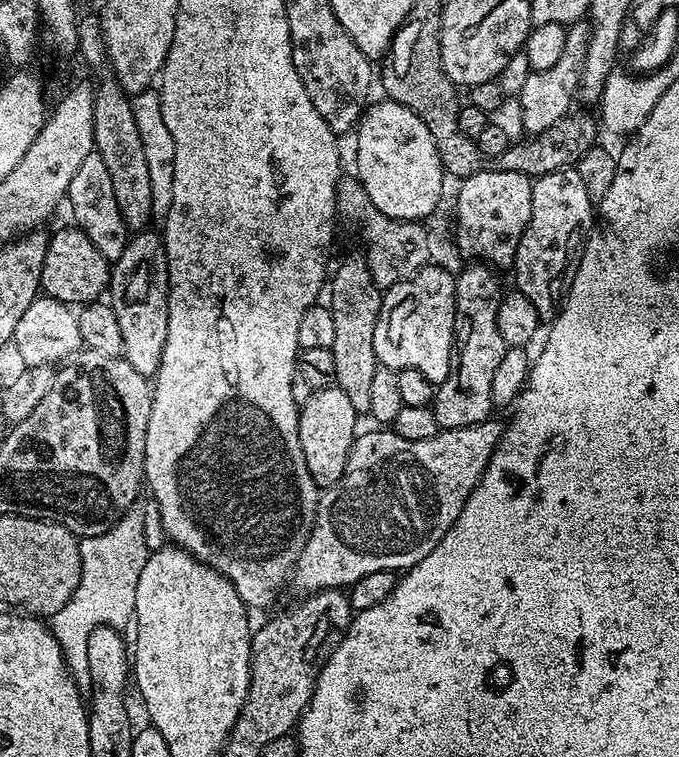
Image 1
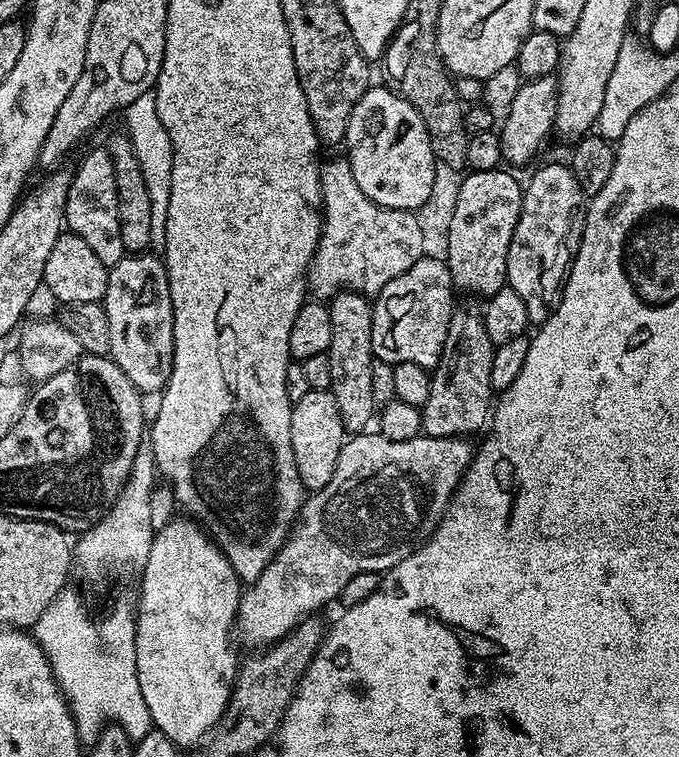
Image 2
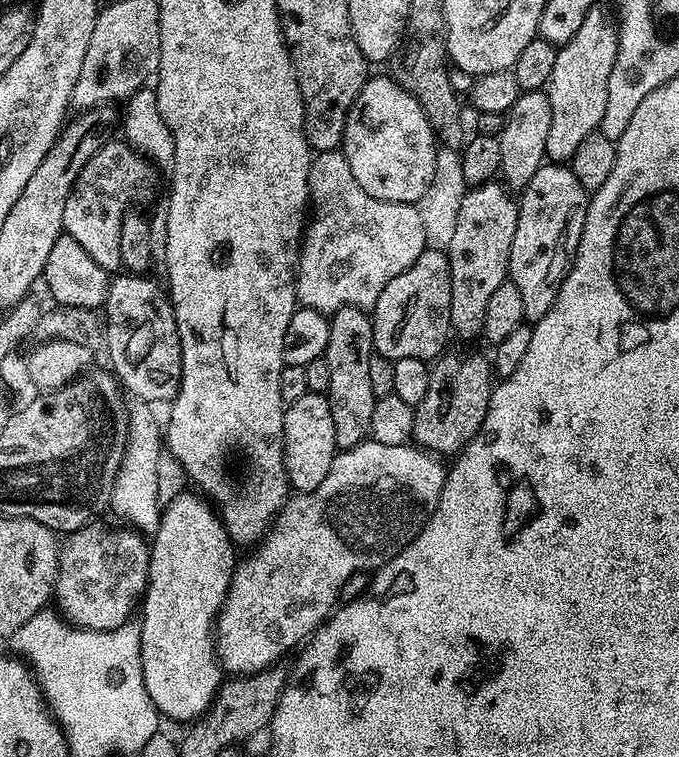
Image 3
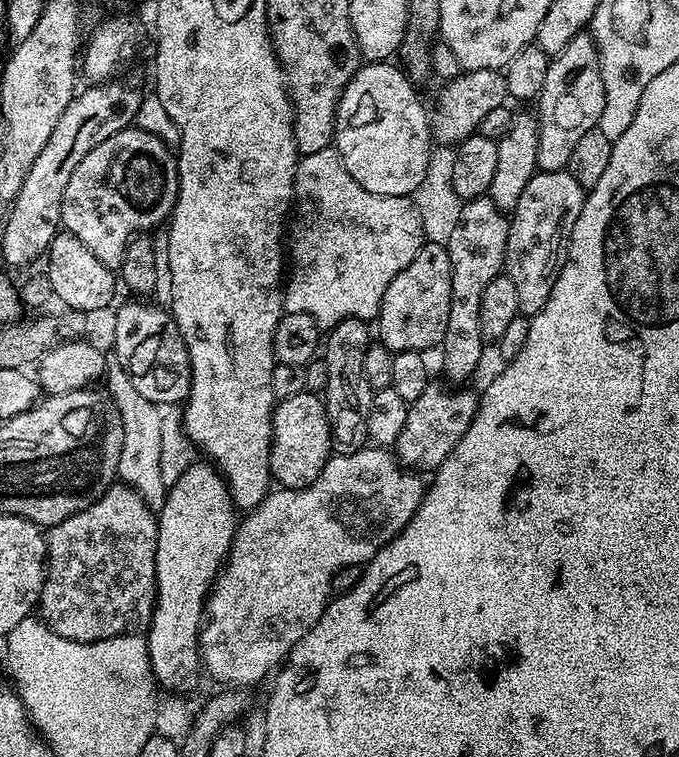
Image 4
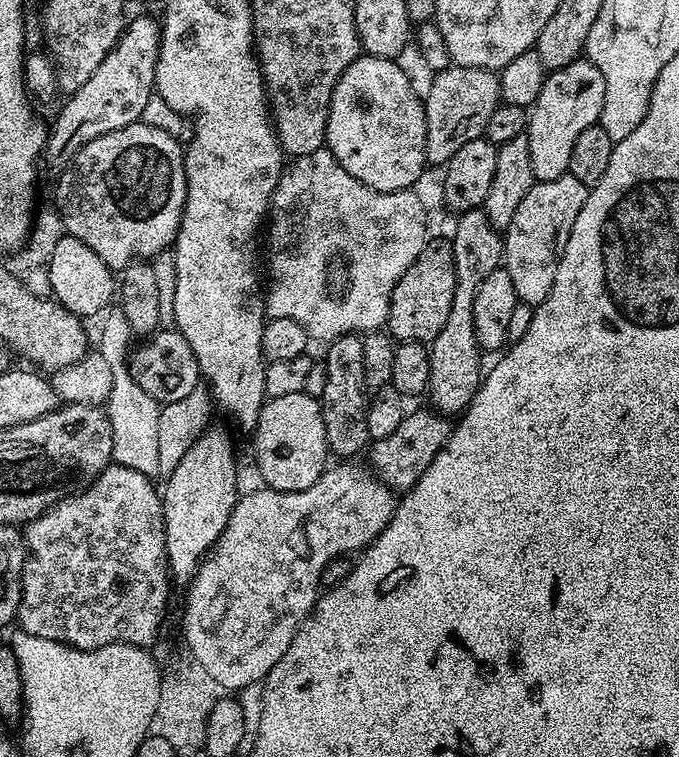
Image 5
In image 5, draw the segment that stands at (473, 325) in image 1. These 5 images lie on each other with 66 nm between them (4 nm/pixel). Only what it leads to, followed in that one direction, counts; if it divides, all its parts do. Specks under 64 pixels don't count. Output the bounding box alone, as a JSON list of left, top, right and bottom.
[367,411,453,490]

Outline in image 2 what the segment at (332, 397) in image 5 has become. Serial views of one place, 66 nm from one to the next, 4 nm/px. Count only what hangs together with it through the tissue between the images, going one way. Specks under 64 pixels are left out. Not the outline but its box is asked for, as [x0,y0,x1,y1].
[328,290,378,434]

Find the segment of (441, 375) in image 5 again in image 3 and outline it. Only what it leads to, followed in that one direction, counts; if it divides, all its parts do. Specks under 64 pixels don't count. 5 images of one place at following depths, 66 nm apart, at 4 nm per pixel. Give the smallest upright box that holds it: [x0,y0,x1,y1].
[446,182,519,340]

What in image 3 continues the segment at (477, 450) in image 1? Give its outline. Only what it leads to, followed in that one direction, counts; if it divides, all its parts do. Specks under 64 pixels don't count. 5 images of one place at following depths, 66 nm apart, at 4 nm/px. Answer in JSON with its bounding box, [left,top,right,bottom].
[214,438,448,674]

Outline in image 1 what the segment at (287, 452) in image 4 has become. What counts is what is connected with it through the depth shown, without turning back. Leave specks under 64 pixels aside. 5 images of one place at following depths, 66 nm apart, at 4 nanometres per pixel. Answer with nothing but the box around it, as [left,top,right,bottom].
[298,386,358,490]

